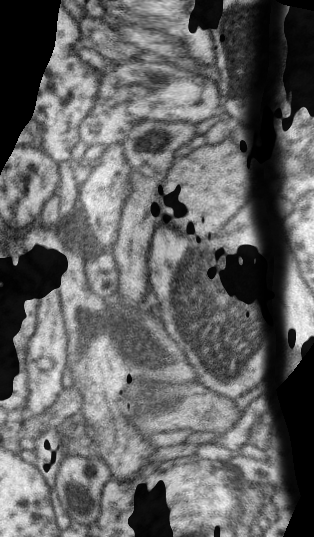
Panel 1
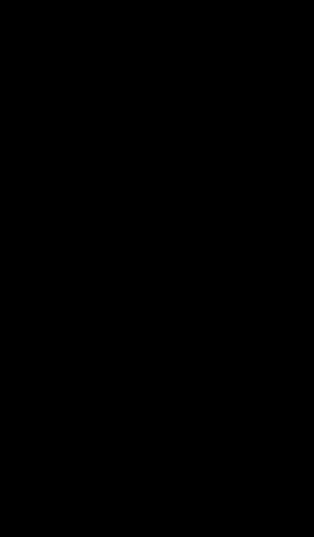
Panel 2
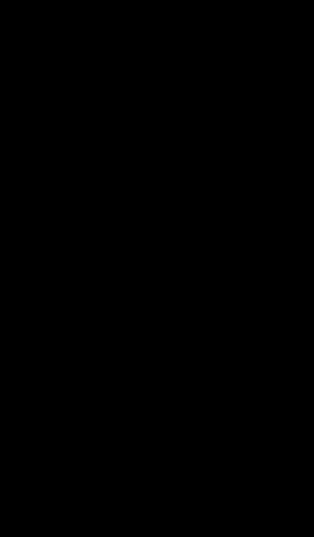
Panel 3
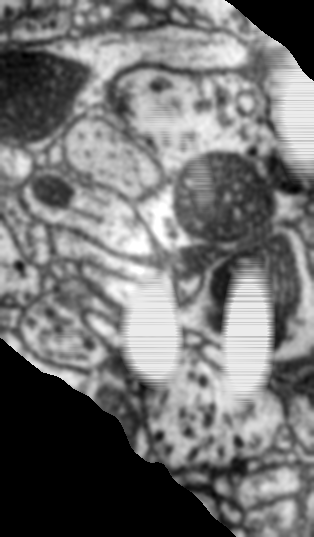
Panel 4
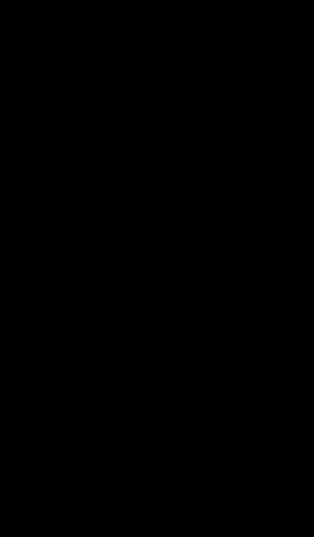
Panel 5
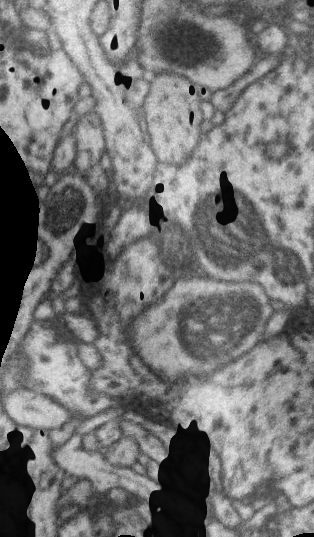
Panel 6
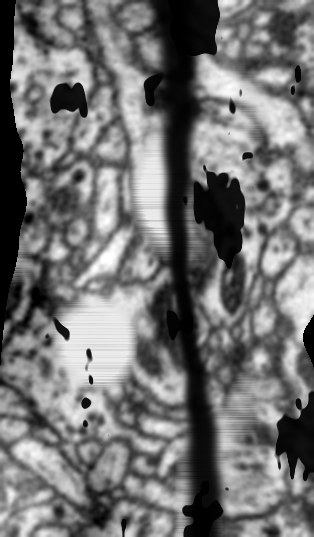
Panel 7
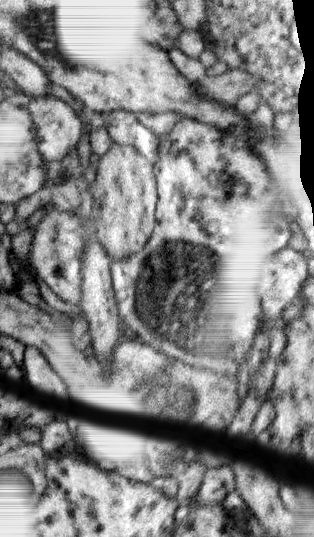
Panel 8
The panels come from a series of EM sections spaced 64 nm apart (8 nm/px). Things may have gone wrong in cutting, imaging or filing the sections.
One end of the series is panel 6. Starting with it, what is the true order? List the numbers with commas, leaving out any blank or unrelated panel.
6, 7, 4, 1, 8

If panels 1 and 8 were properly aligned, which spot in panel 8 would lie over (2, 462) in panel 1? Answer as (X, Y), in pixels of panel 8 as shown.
(86, 483)

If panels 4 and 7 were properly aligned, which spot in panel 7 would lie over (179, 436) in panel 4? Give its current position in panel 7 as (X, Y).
(19, 361)

